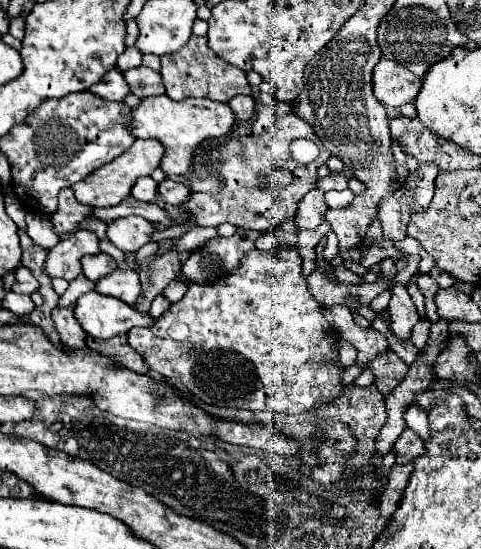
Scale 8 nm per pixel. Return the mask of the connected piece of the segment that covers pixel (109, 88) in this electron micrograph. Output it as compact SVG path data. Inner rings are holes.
M117 70L109 72L109 78L105 78L105 82L101 82L101 86L93 86L91 92L101 96L101 98L115 100L115 102L123 102L125 96L131 94L125 76L121 72L117 72Z

